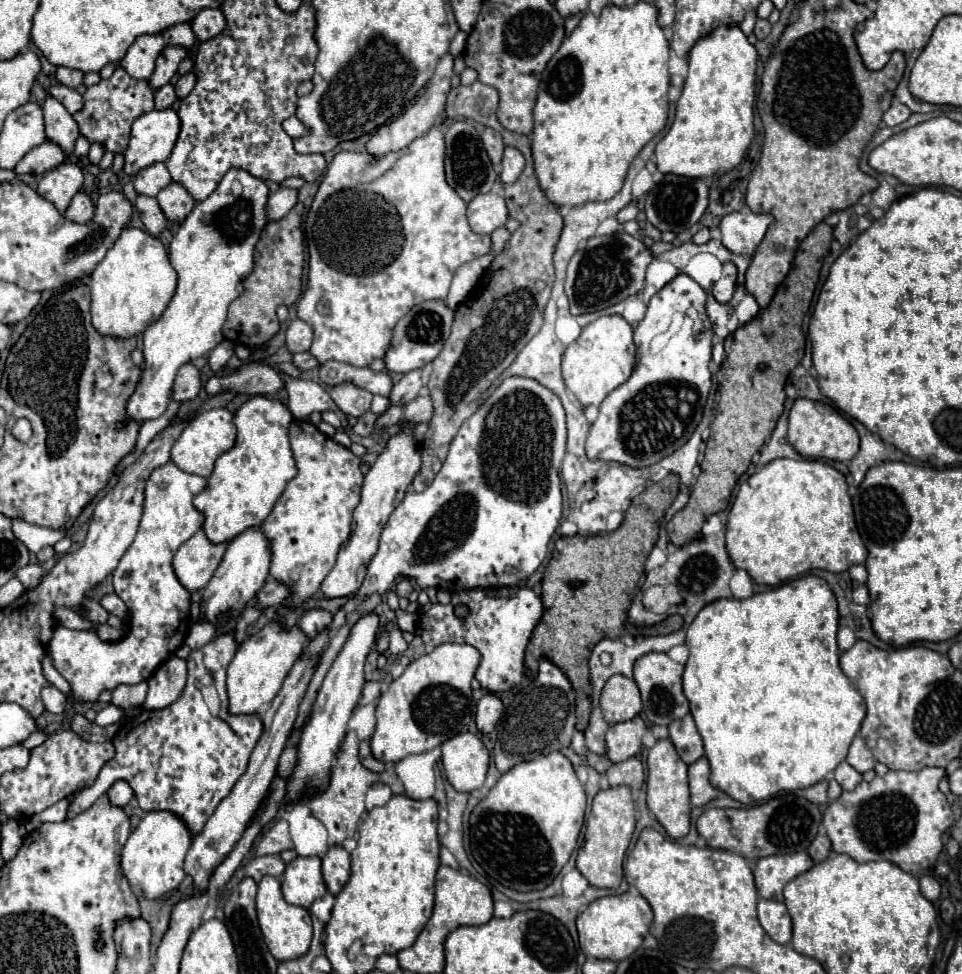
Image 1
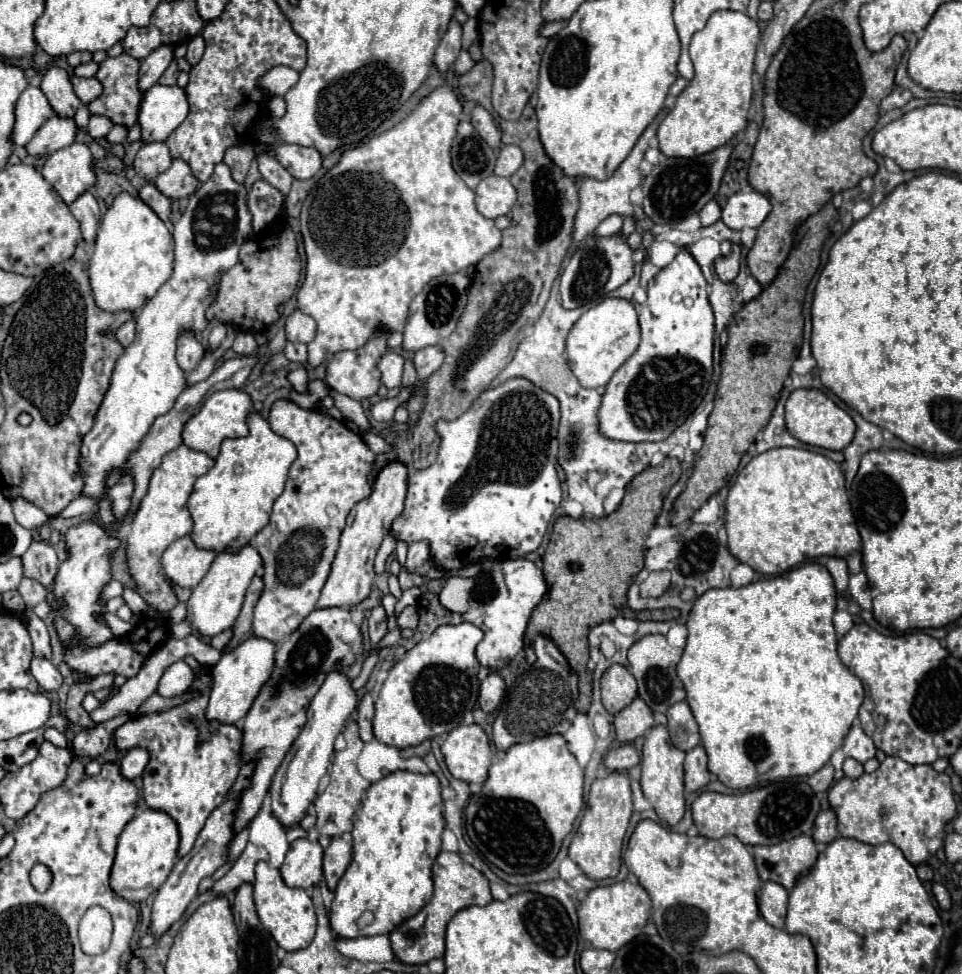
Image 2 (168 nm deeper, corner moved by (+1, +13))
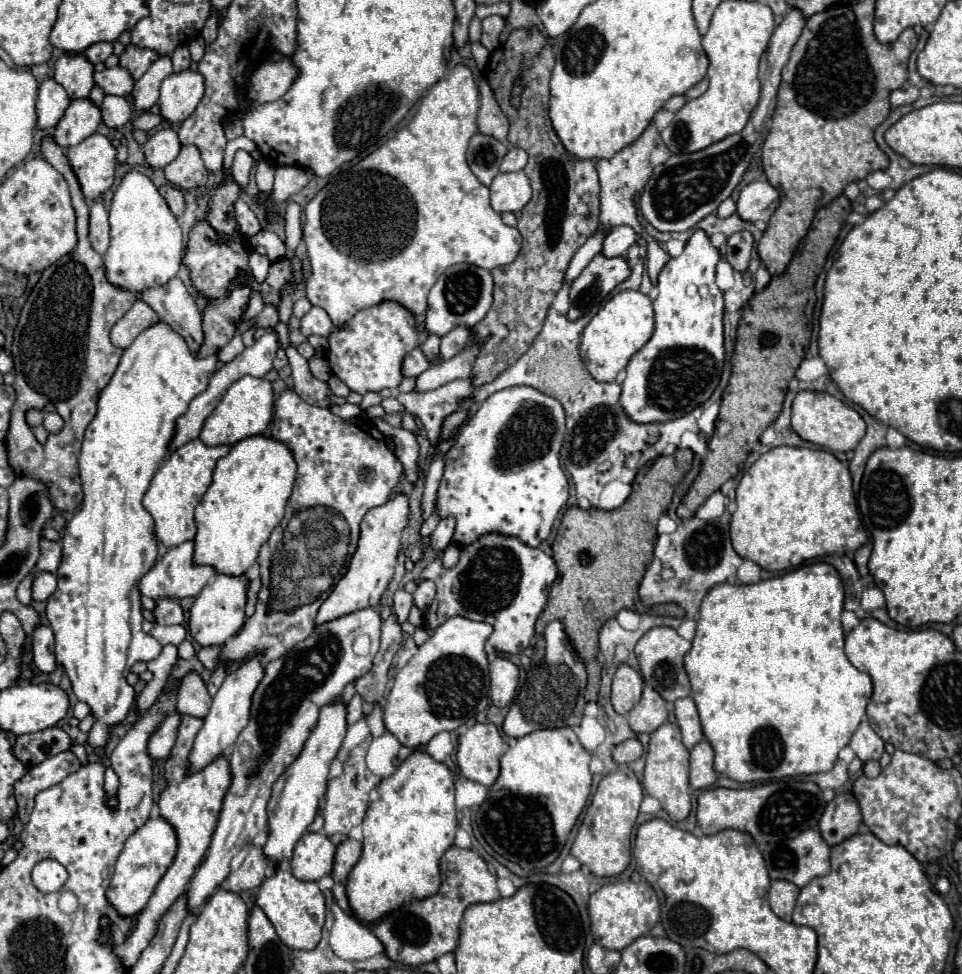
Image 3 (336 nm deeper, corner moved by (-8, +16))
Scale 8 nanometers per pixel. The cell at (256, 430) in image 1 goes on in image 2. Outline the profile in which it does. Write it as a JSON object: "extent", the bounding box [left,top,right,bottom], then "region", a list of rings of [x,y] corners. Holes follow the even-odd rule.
{"extent":[189,411,297,553],"region":[[[257,411],[249,413],[247,425],[249,435],[225,439],[213,469],[195,481],[189,511],[193,517],[191,537],[197,547],[219,553],[247,545],[269,523],[271,507],[283,493],[287,471],[297,459],[295,445],[289,439],[275,435],[267,419],[263,419]]]}

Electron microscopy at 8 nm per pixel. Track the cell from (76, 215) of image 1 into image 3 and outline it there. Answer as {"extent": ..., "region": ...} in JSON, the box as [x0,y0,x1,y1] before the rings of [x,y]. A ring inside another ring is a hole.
{"extent":[90,202,110,254],"region":[[[94,202],[90,206],[90,242],[98,254],[104,254],[110,244],[108,212],[100,202]]]}

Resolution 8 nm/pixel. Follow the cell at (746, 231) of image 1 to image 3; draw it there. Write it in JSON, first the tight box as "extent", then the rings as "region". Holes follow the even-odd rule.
{"extent":[736,180,780,222],"region":[[[754,180],[748,186],[744,186],[736,202],[740,218],[748,222],[756,220],[768,222],[778,204],[780,204],[780,194],[766,180]]]}

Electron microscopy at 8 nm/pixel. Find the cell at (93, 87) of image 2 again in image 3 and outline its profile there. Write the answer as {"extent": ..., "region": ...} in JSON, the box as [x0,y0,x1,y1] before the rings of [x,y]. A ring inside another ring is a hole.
{"extent":[94,66,134,96],"region":[[[116,66],[116,68],[106,68],[102,72],[94,74],[94,80],[100,88],[104,88],[106,94],[116,94],[116,96],[126,96],[132,92],[134,80],[128,74],[126,68]]]}

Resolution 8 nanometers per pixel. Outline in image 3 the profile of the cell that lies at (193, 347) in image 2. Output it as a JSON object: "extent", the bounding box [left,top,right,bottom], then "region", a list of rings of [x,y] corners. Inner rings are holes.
{"extent":[140,278,204,354],"region":[[[172,278],[164,286],[148,288],[140,292],[140,298],[152,306],[162,322],[172,326],[188,344],[190,352],[196,354],[204,334],[202,334],[202,314],[198,310],[196,298],[188,292],[180,278]]]}

